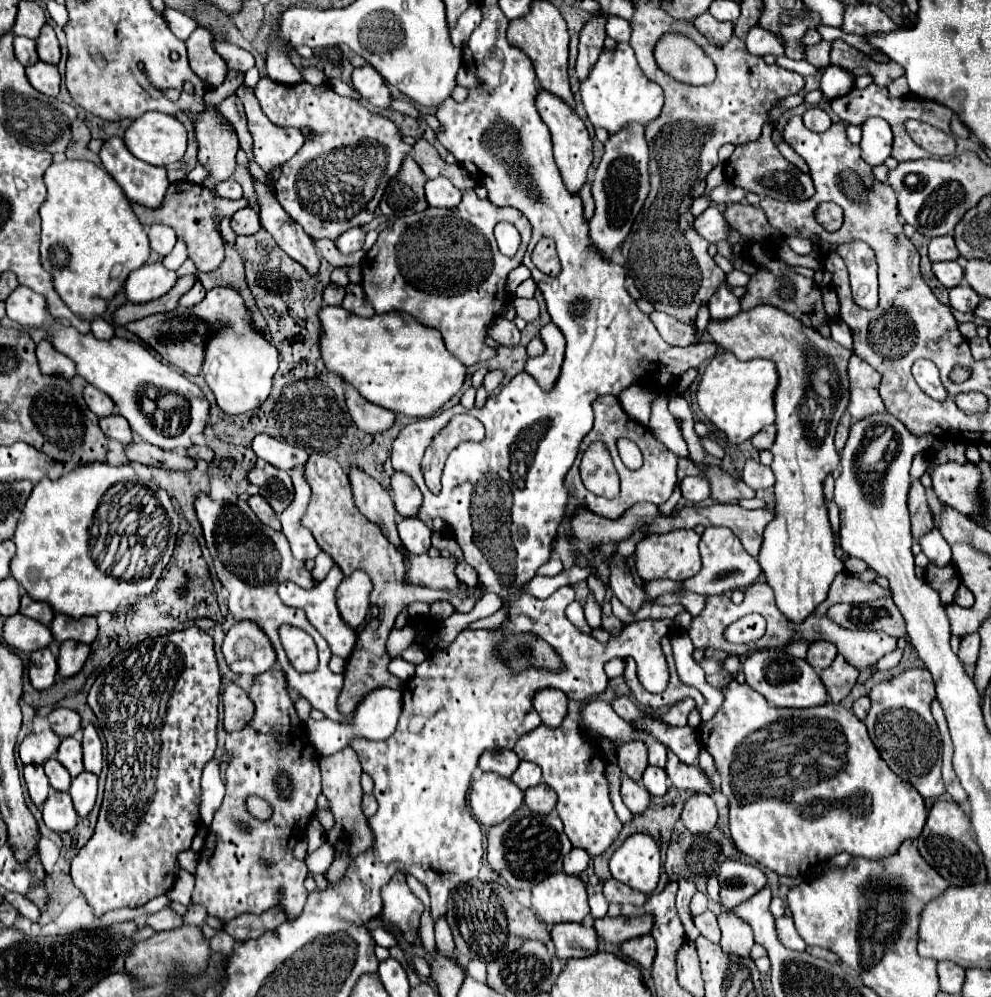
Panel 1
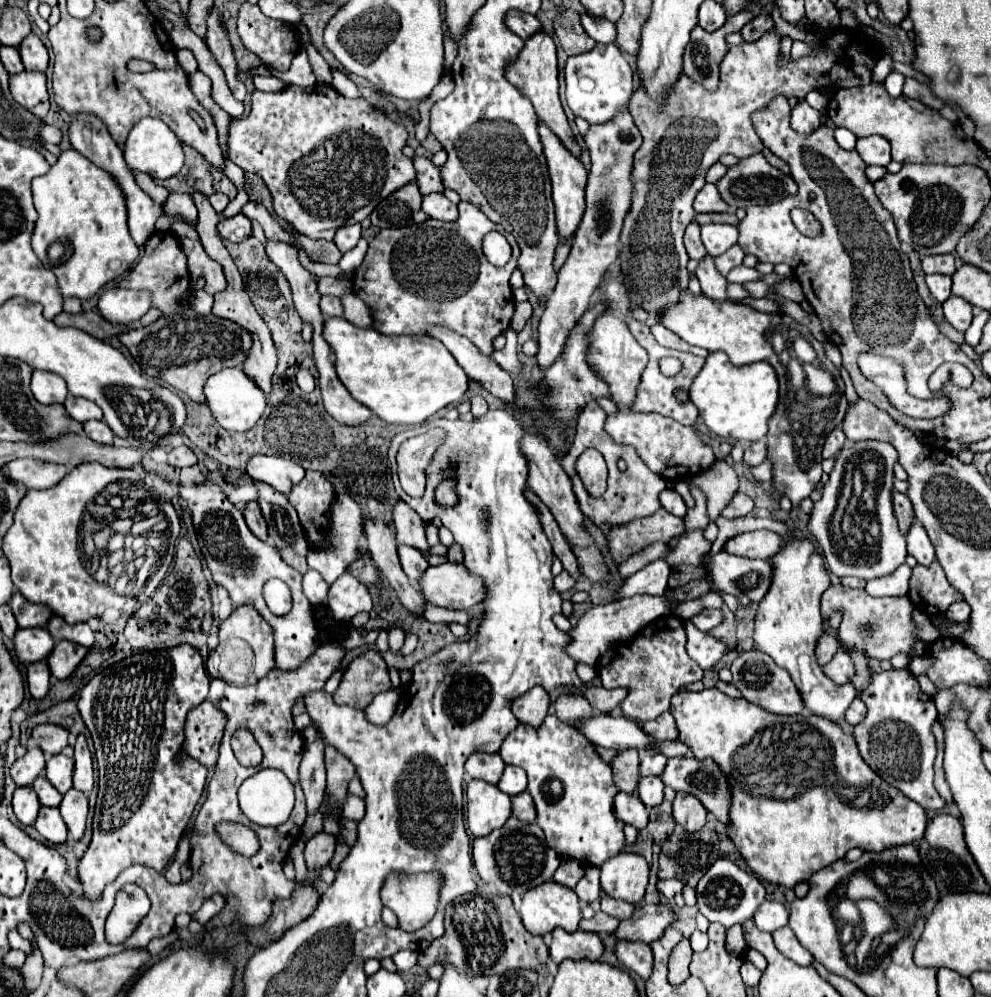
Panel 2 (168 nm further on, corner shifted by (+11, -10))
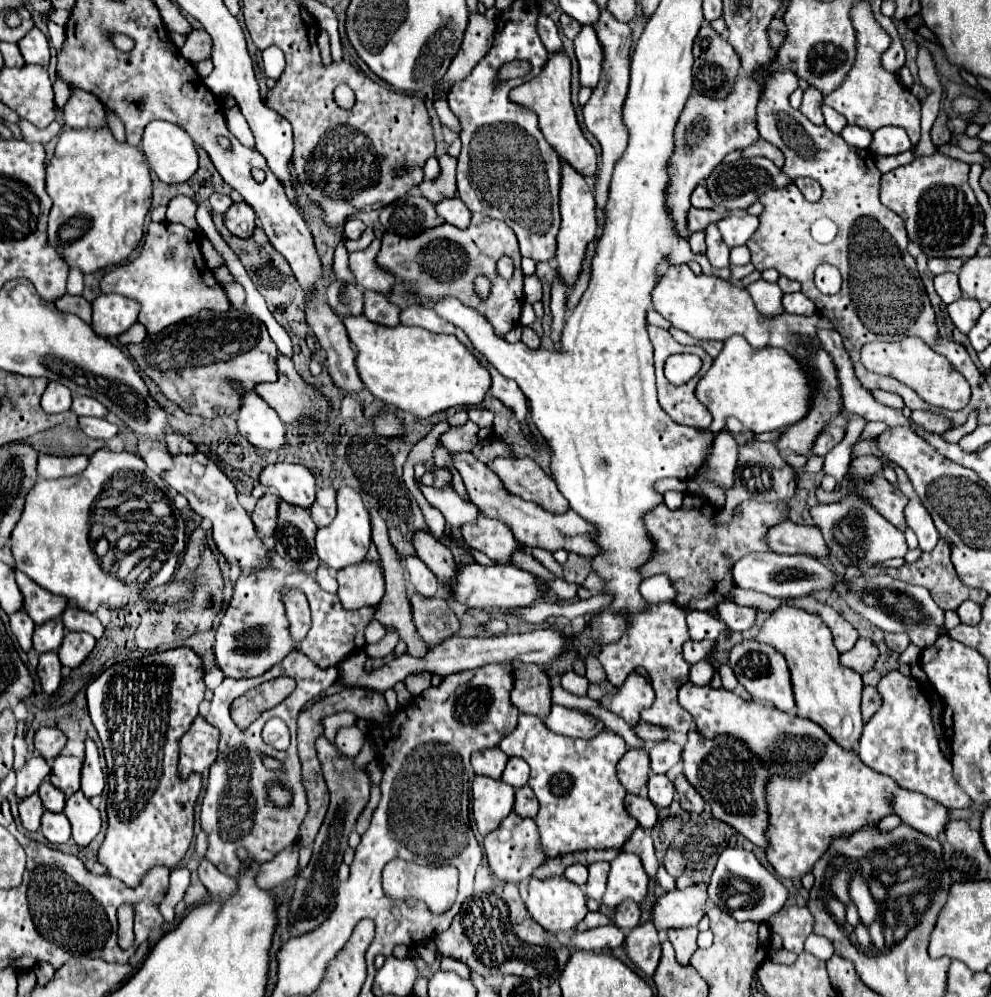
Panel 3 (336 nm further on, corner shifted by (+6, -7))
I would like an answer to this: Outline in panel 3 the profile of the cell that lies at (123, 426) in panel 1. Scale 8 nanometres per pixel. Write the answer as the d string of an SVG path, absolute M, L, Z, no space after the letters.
M79 418L79 428L89 436L89 438L99 438L99 440L109 440L117 436L117 426L107 422L105 418Z

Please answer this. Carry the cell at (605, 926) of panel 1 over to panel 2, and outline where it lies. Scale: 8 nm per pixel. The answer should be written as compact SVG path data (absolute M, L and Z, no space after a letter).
M644 905L634 911L634 915L626 921L620 921L620 927L614 931L616 939L622 941L642 941L652 943L662 937L664 929L672 923L672 911L666 905Z

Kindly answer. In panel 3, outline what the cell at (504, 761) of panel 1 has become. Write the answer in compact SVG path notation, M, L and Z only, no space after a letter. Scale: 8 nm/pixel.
M487 748L487 750L473 752L471 766L475 774L483 774L489 778L501 778L507 760L509 758L505 756L505 752L501 752L501 748Z

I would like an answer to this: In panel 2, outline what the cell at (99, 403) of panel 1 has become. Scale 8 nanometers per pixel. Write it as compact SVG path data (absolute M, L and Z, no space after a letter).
M68 395L68 399L64 401L64 407L68 411L68 415L80 423L86 423L90 419L102 419L102 409L98 409L94 403L82 399L82 397L74 397Z

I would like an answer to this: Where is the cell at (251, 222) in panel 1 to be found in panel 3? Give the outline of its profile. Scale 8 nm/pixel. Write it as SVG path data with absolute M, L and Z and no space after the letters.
M237 202L225 212L227 230L239 238L251 236L251 232L255 230L255 220L255 210L247 202Z

